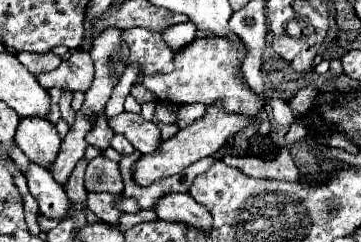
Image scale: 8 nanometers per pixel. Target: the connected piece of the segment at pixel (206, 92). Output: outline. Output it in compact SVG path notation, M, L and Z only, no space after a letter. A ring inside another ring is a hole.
M196 39L184 49L180 49L174 57L176 69L168 75L144 75L142 85L152 91L158 101L172 101L172 103L204 103L210 105L218 99L224 99L224 107L230 113L240 113L240 115L256 115L264 101L252 93L240 79L238 71L240 65L246 57L246 47L242 45L240 49L234 49L226 39L214 39L216 45L204 45L204 39Z

